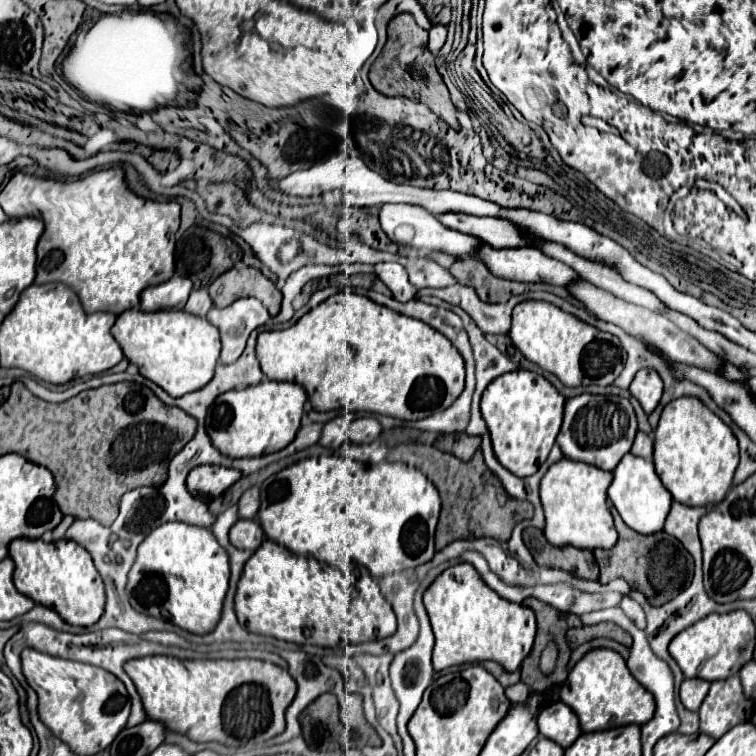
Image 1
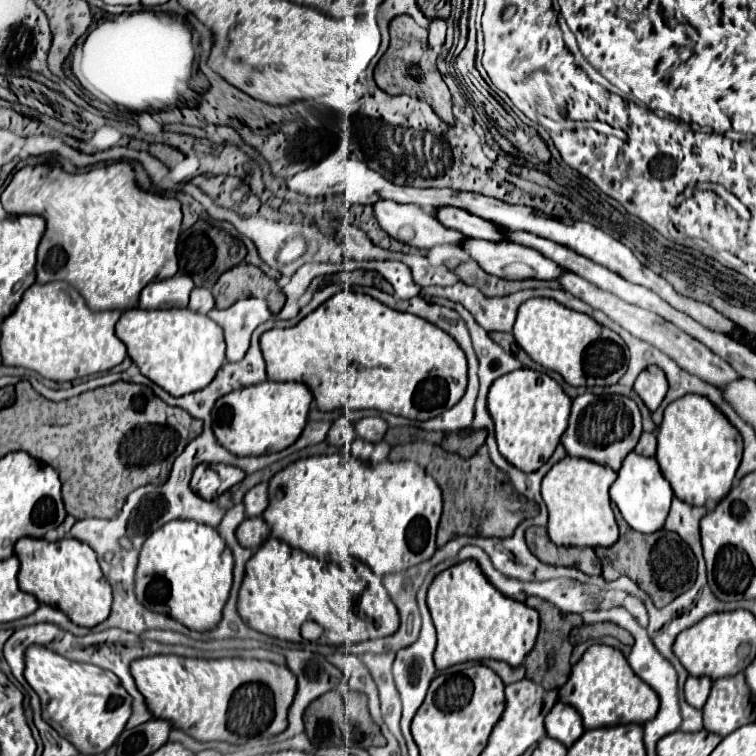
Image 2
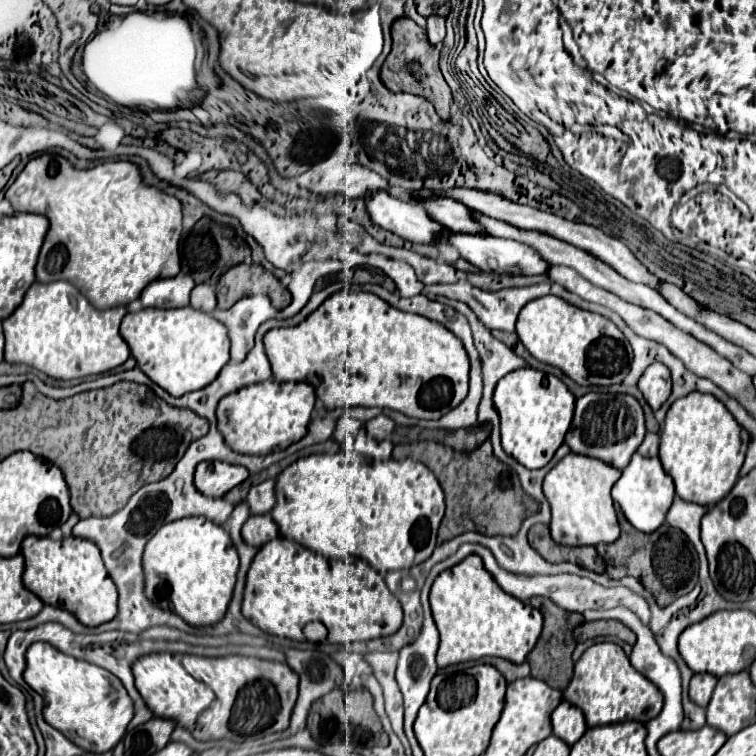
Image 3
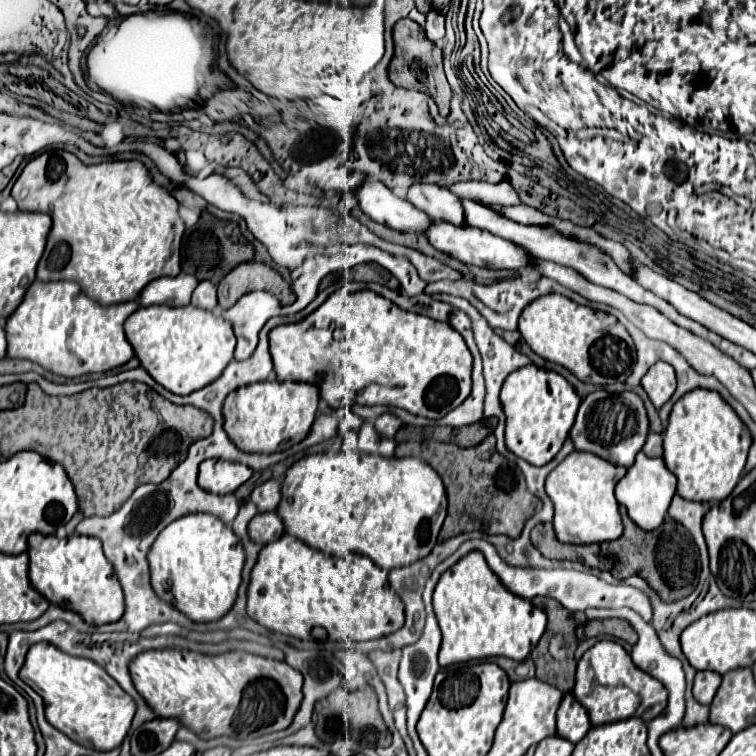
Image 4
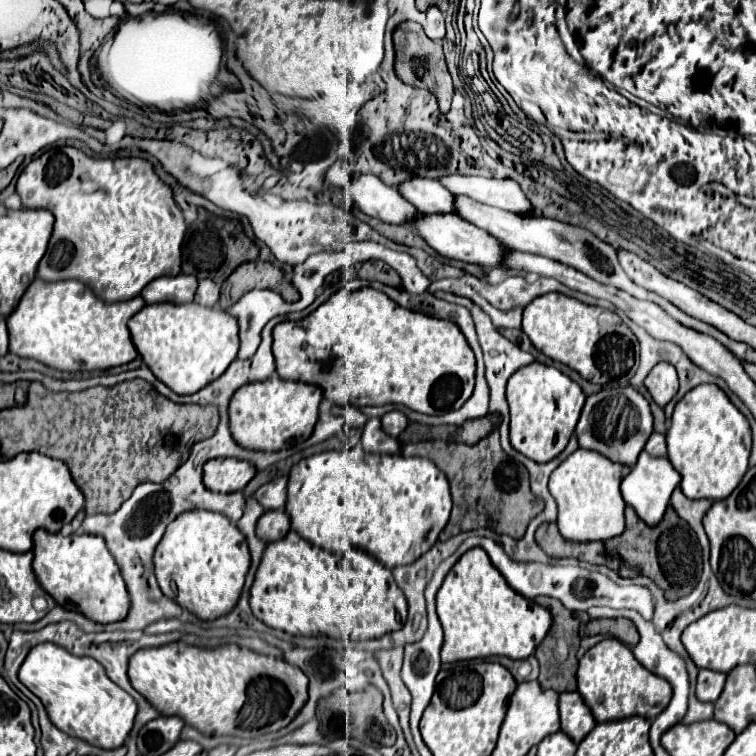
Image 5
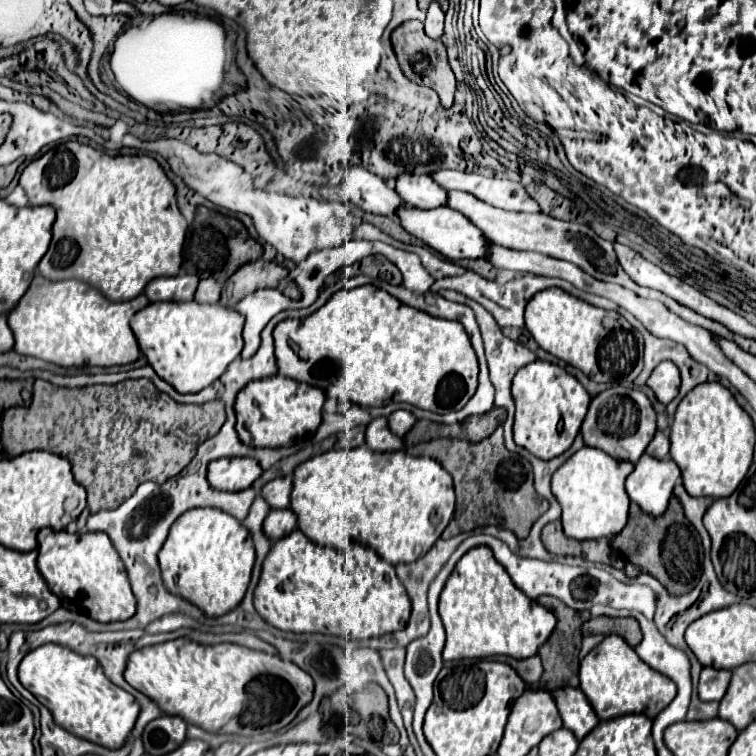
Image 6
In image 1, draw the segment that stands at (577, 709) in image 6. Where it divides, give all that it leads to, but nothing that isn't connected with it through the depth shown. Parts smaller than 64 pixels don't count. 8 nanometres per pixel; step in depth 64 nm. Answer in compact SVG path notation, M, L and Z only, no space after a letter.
M560 700L542 710L542 714L538 716L538 728L542 736L558 742L562 748L574 744L574 740L582 734L578 716Z

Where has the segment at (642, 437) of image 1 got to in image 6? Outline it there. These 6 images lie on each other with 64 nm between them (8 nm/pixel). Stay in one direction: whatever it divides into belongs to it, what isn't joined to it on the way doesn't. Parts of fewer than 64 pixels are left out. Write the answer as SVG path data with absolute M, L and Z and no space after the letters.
M656 432L654 440L646 448L646 452L650 456L654 456L654 458L668 458L668 454L670 454L670 438L664 432Z

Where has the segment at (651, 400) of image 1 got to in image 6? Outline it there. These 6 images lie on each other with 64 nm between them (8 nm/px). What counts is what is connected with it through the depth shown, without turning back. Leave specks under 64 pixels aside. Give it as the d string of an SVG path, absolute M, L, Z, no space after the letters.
M660 362L652 376L648 378L648 386L654 390L656 398L662 404L670 404L678 396L680 388L680 370L672 362Z

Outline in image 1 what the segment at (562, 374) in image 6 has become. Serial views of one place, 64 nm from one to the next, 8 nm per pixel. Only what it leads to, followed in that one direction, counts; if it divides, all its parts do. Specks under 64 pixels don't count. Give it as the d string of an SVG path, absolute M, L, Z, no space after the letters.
M514 370L498 376L484 390L480 408L488 424L496 458L516 476L532 476L548 458L562 428L566 398L540 374Z

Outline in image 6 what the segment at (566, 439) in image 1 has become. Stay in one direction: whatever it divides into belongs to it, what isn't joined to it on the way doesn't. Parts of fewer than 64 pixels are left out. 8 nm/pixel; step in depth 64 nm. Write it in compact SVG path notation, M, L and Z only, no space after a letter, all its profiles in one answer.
M612 386L592 398L580 432L588 446L600 448L616 460L628 460L636 464L656 434L656 412L640 390Z

